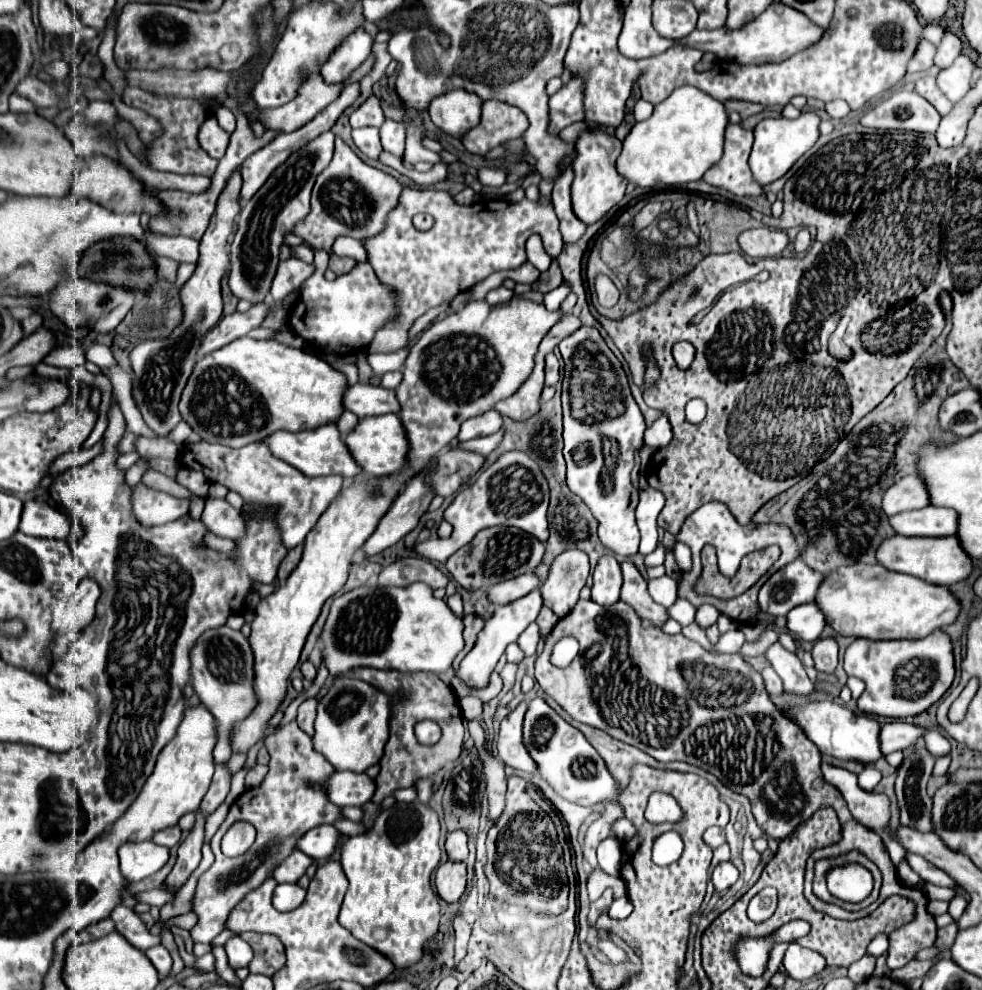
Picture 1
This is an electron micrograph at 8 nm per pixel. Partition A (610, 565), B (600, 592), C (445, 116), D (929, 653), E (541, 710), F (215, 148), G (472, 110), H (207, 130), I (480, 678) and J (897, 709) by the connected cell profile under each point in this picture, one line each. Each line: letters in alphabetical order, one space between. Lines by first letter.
A B
C G
D J
E
F H
I

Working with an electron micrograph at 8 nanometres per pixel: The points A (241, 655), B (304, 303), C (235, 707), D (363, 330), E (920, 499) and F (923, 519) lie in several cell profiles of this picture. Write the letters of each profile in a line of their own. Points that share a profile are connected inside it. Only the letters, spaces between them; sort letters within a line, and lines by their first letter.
A C
B D
E
F

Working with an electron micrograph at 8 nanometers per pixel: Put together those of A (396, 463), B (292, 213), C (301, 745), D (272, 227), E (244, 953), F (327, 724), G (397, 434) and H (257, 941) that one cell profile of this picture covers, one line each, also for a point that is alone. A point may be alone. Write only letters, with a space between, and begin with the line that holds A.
A G
B D
C
E
F
H

